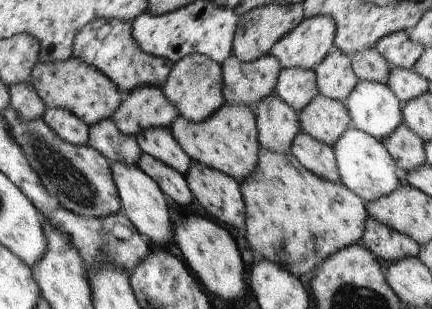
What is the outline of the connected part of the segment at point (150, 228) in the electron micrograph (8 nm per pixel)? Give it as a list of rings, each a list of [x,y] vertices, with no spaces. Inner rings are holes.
[[[114,162],[110,163],[110,168],[121,200],[122,208],[120,212],[132,221],[136,230],[139,230],[140,234],[150,241],[152,247],[163,247],[174,236],[171,221],[173,209],[171,202],[164,192],[158,188],[158,184],[142,171],[137,164]]]

